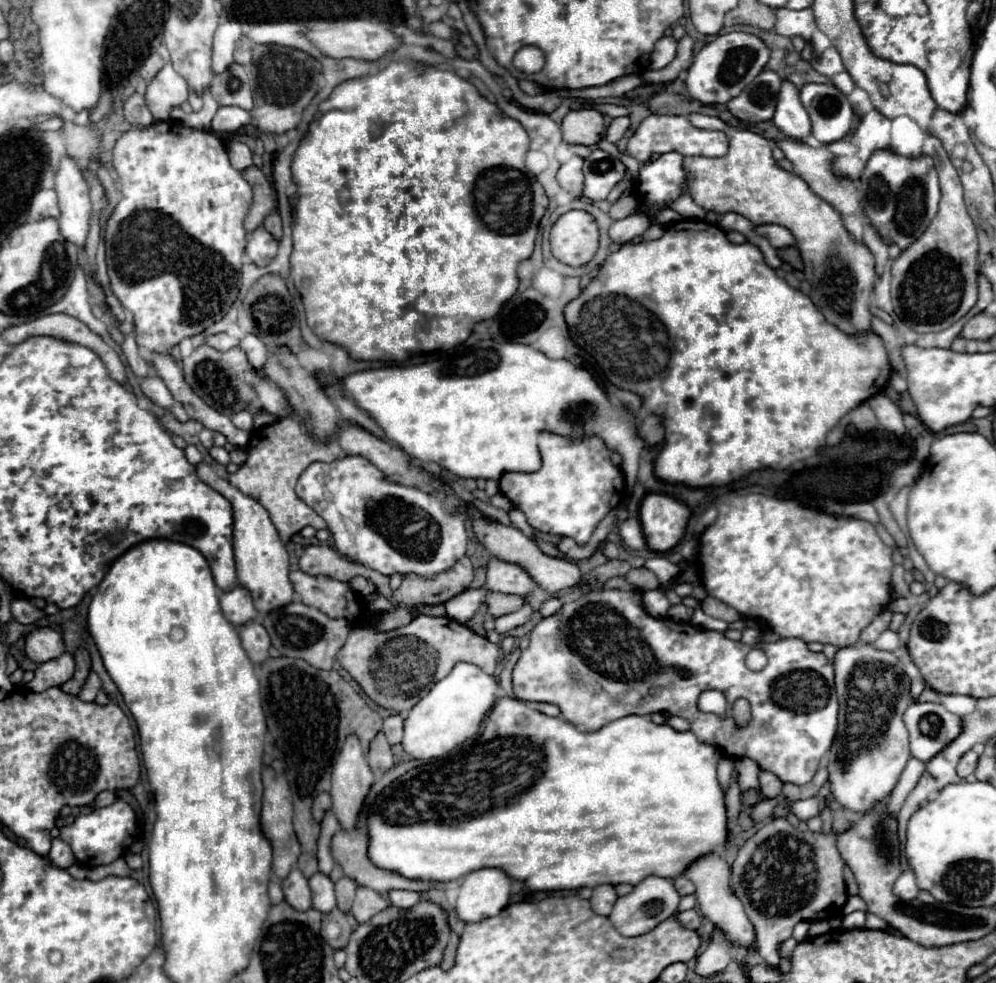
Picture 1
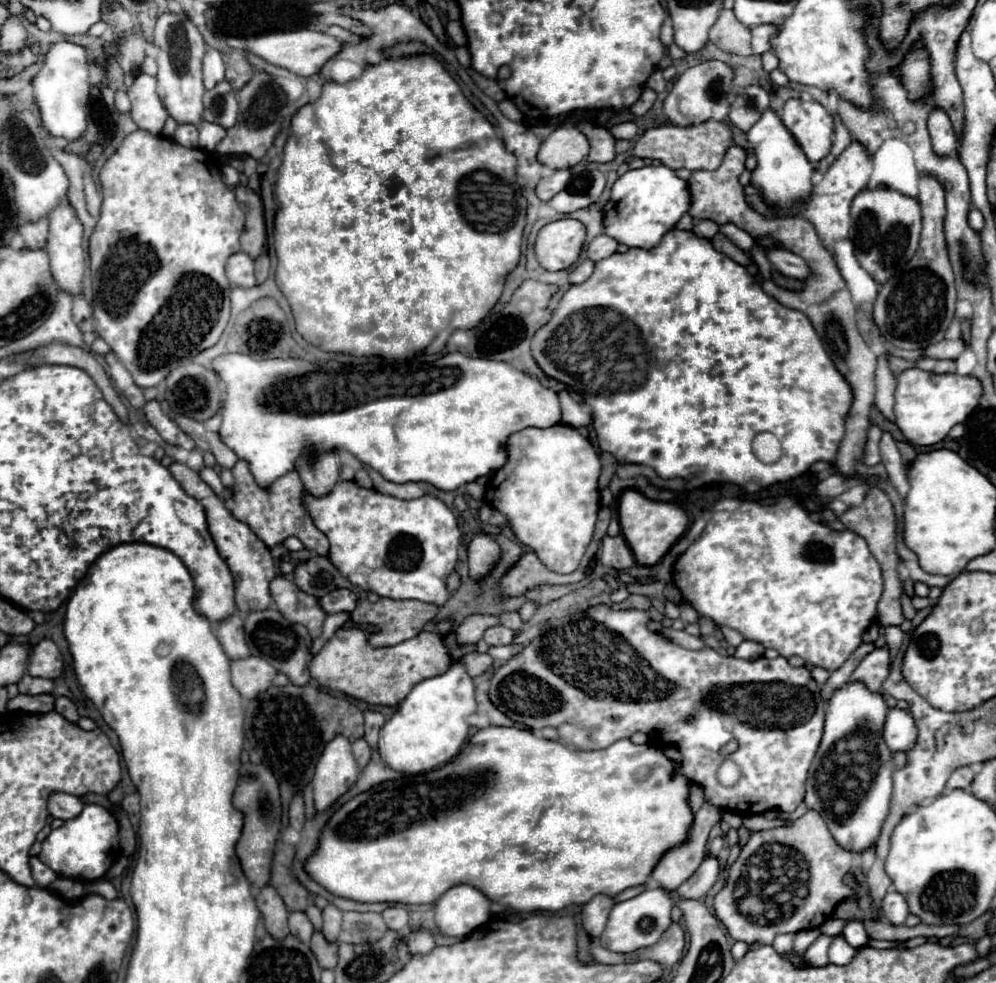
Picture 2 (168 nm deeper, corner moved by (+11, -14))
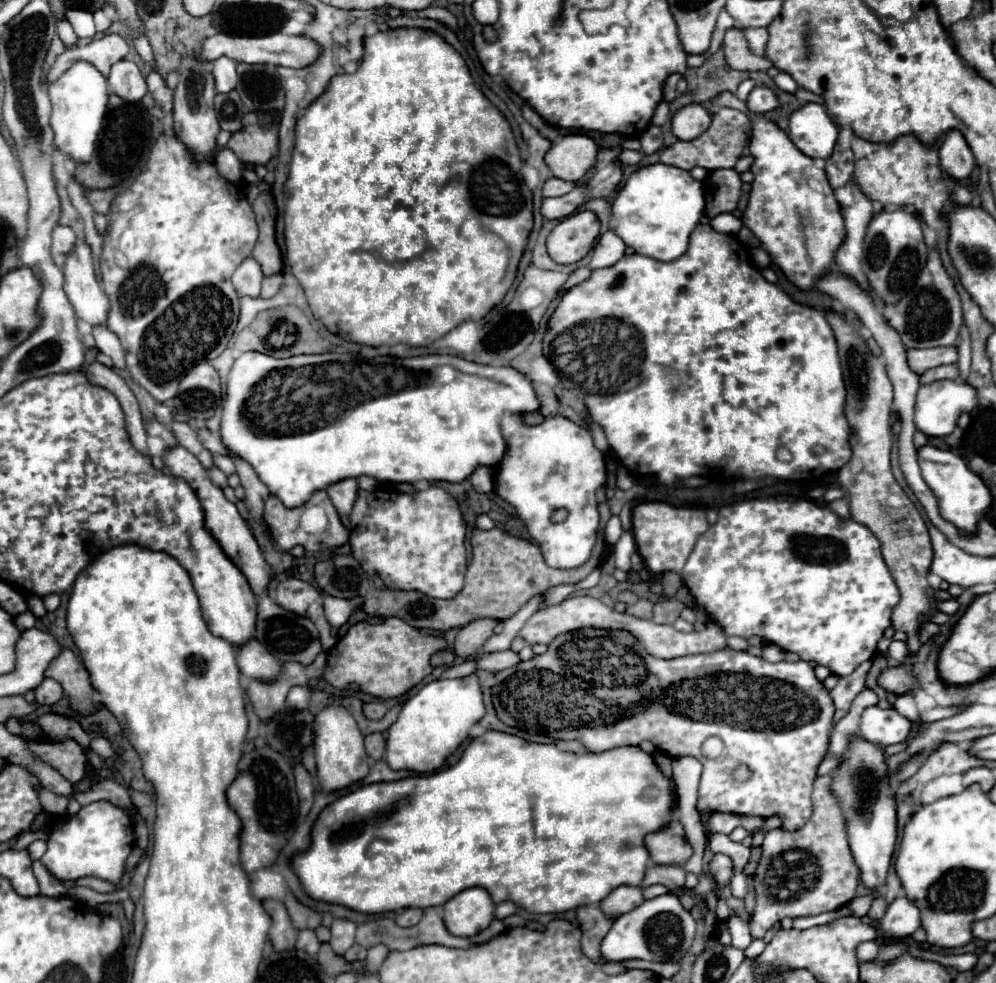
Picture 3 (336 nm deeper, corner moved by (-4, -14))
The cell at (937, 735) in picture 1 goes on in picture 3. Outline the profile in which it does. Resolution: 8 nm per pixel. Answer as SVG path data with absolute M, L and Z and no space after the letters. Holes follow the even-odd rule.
M868 707L860 719L860 735L880 745L902 743L912 729L912 721L900 715L896 709Z

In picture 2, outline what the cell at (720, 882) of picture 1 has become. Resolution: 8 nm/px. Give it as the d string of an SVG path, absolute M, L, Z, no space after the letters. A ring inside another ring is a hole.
M703 803L703 807L693 817L689 839L665 851L665 855L659 859L657 867L651 873L653 881L669 891L677 889L683 881L687 881L687 877L691 877L703 861L709 831L717 821L721 821L721 809L711 803Z

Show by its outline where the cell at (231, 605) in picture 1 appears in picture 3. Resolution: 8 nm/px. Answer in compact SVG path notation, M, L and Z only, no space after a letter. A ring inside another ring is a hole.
M250 639L244 645L236 647L238 653L238 667L246 677L252 679L276 679L280 673L280 661L274 659L268 649L256 641Z

